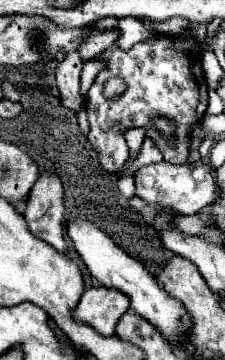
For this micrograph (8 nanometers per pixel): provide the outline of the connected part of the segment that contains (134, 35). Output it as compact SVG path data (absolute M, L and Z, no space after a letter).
M131 16L119 19L119 31L121 33L119 33L119 39L115 41L115 45L119 45L121 49L131 49L133 45L147 41L145 37L155 35L155 31L149 25L145 25L139 19L133 19Z

